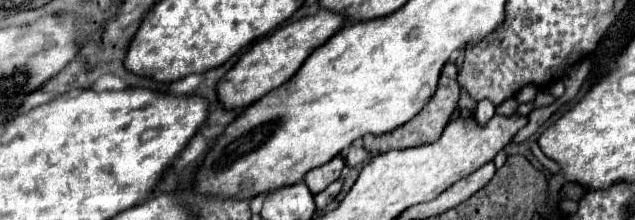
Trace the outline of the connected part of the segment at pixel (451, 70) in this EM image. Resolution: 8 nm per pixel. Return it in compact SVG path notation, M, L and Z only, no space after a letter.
M447 62L447 66L441 70L439 86L437 86L437 92L433 94L431 102L427 102L427 106L423 106L423 110L411 122L407 122L407 126L399 126L399 130L395 130L393 134L383 134L383 136L371 136L371 134L367 134L367 136L363 136L365 150L371 152L373 156L377 156L377 154L385 154L385 152L395 150L395 148L415 148L415 146L437 142L439 136L443 134L443 128L451 120L451 114L457 108L457 100L459 100L457 66L451 64L451 62Z

